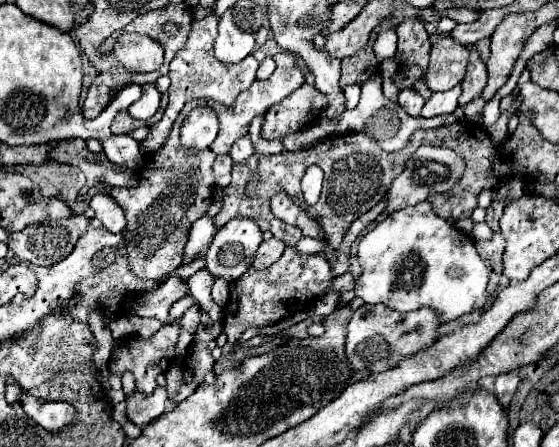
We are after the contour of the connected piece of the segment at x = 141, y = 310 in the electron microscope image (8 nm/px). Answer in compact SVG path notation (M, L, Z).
M174 276L174 278L168 278L164 284L160 284L160 288L152 290L152 292L146 292L146 294L140 294L136 296L130 304L128 304L128 310L136 316L146 316L146 318L158 318L162 322L170 322L168 320L168 310L170 306L184 298L188 294L188 286L186 286L186 280L180 278L180 276Z

